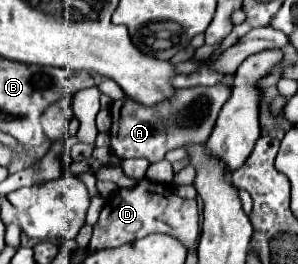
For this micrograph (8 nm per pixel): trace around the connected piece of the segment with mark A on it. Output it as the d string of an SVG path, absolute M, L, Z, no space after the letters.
M219 83L213 87L189 87L179 89L177 95L169 103L159 103L157 107L141 107L133 103L133 99L125 97L111 105L113 129L111 129L111 149L115 155L129 157L145 157L151 163L161 161L169 149L187 147L189 143L203 143L209 139L217 113L225 105L231 95L231 87Z

